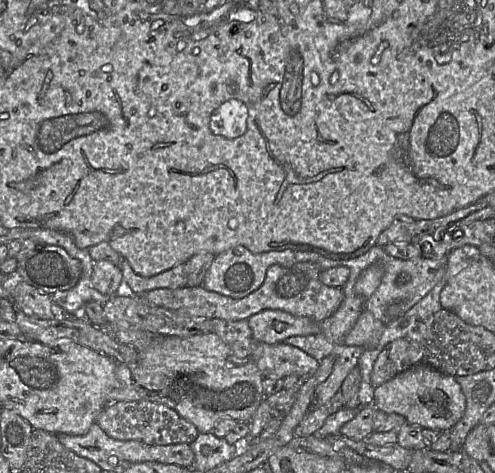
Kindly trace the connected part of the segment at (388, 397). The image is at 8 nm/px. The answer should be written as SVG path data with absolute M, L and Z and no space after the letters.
M417 364L376 387L374 406L385 413L401 415L410 424L442 432L450 430L462 418L466 399L453 376Z

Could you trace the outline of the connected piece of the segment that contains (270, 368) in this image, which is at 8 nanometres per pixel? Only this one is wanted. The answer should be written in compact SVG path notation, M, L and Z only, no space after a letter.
M211 319L211 332L217 334L227 344L230 349L230 360L235 364L255 363L265 379L284 379L289 375L295 374L307 380L320 366L320 362L314 357L295 346L285 342L268 344L258 341L253 336L252 329L246 319Z

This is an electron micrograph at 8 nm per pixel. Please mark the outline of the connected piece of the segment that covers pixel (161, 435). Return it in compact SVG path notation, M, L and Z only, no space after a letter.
M146 400L112 402L99 415L96 424L113 439L137 440L153 446L191 444L199 435L196 426L182 418L175 410Z

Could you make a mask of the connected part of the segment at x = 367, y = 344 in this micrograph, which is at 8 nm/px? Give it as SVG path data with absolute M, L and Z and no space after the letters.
M363 309L353 328L345 335L343 344L364 349L376 347L385 330L385 322L376 319L369 310Z

